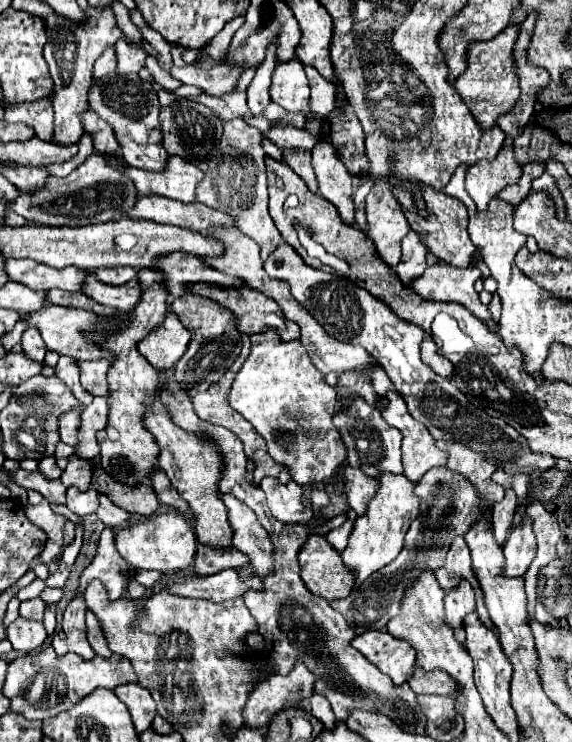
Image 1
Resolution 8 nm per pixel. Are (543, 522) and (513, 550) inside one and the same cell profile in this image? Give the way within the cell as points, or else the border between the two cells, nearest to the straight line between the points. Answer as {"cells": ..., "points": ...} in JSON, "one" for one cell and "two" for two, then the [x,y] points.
{"cells":"two","points":[[521,511],[526,512],[526,515],[532,519],[537,542],[535,559],[522,577]]}

